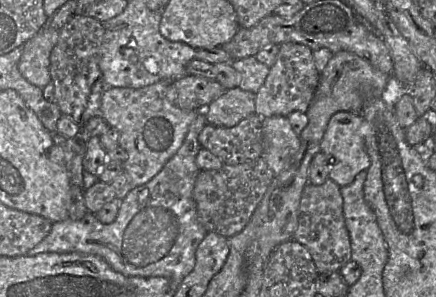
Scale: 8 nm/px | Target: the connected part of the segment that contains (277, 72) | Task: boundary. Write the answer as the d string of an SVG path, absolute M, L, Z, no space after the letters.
M287 42L280 45L275 64L256 93L255 113L262 118L286 116L294 111L306 112L314 98L320 73L316 69L313 51L306 45Z

